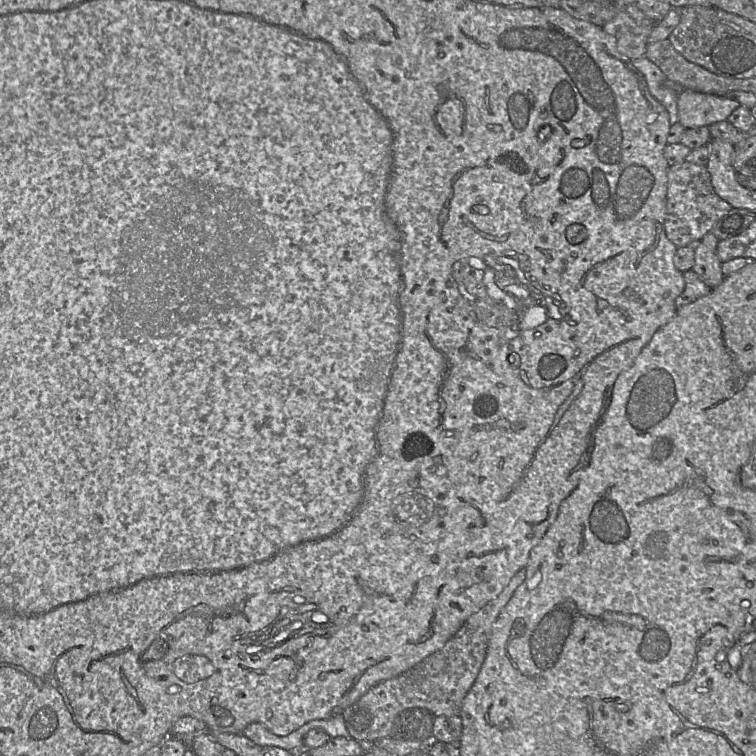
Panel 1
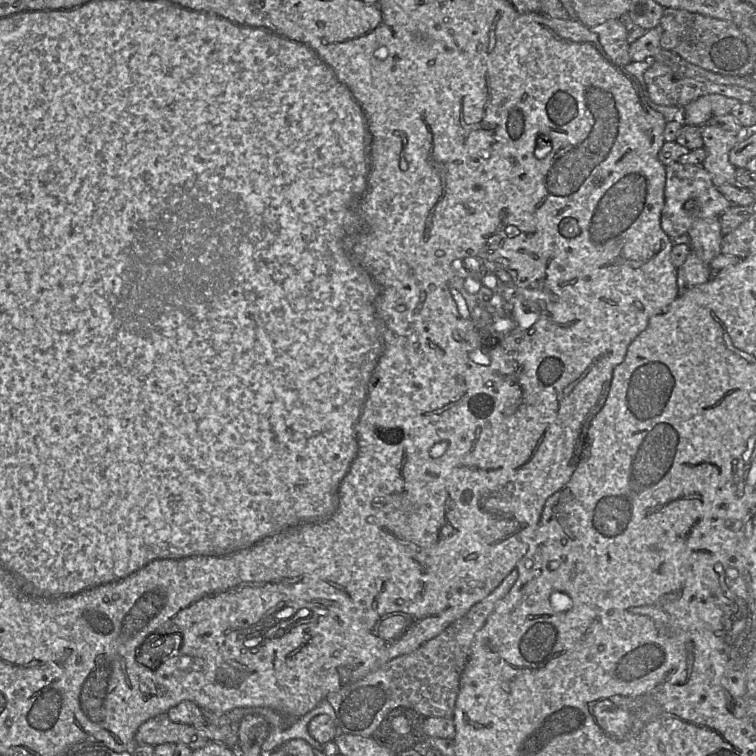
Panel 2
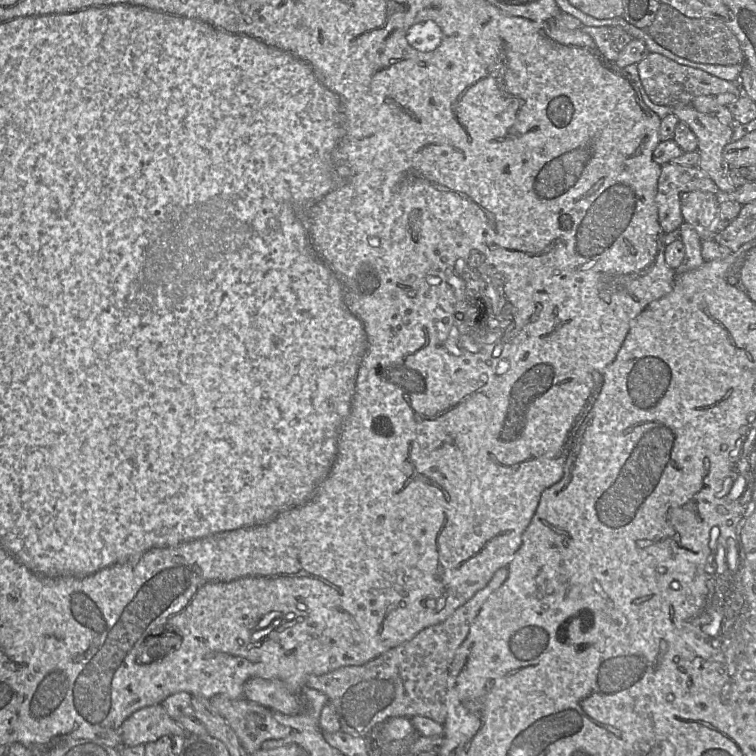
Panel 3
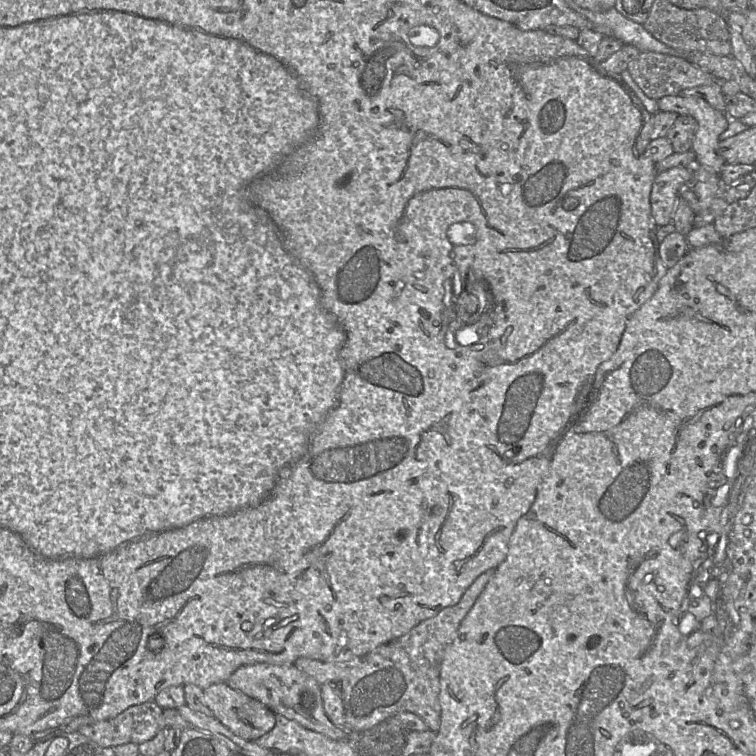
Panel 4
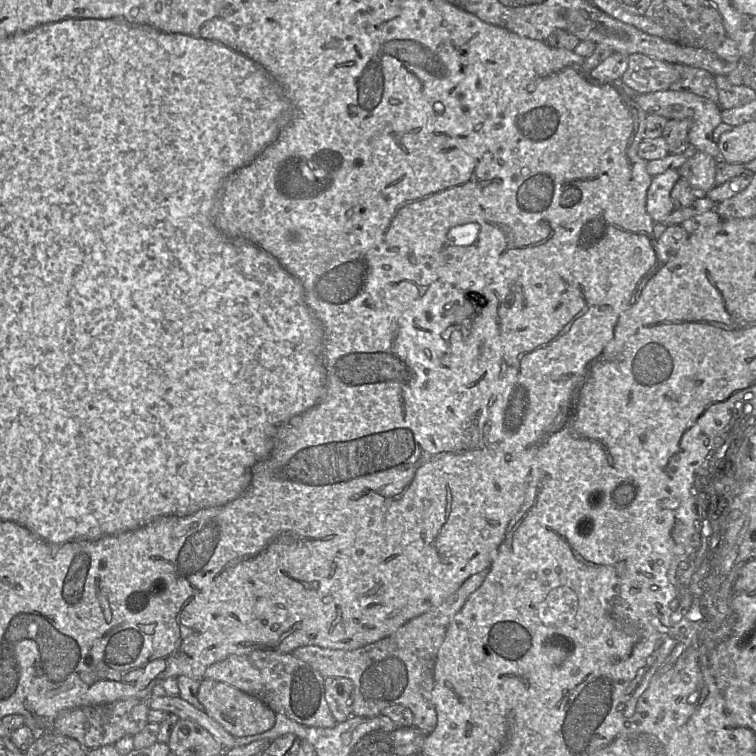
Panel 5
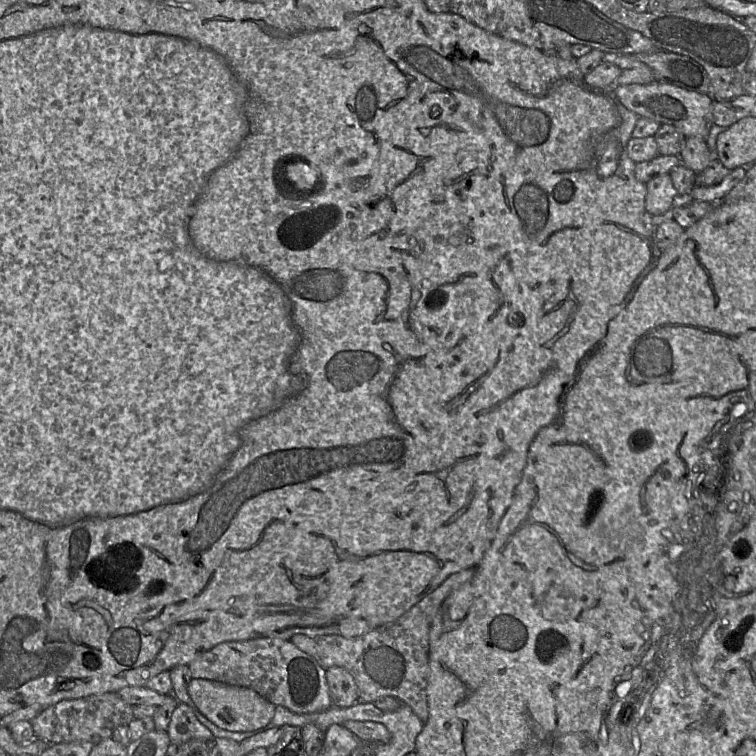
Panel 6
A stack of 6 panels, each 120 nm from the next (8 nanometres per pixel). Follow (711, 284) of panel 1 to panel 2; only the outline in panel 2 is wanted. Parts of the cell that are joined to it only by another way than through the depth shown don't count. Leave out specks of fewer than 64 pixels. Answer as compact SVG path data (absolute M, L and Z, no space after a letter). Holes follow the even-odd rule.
M719 217L699 218L688 231L690 248L707 265L721 254L723 234Z

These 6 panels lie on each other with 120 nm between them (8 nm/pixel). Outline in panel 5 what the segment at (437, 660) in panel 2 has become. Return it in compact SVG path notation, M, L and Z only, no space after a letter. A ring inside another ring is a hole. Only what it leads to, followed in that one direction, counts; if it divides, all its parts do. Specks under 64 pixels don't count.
M490 568L467 578L455 594L440 606L410 620L393 634L355 650L323 648L317 645L301 646L292 654L316 669L324 678L346 677L353 682L354 716L374 717L392 705L410 709L414 726L425 735L437 725L437 713L432 701L434 668L447 628L467 599L482 585Z

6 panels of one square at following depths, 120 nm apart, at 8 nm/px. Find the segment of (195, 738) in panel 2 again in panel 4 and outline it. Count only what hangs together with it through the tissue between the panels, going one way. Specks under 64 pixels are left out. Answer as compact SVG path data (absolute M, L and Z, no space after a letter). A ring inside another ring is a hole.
M154 701L133 705L108 720L87 724L78 732L102 748L126 743L141 744L164 729L163 709Z

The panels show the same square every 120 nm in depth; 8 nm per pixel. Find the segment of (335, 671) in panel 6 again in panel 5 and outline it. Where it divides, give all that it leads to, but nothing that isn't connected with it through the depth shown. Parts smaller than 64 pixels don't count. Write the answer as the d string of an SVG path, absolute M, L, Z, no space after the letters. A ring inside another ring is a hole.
M346 677L325 678L325 698L338 723L353 715L353 690L353 682Z

